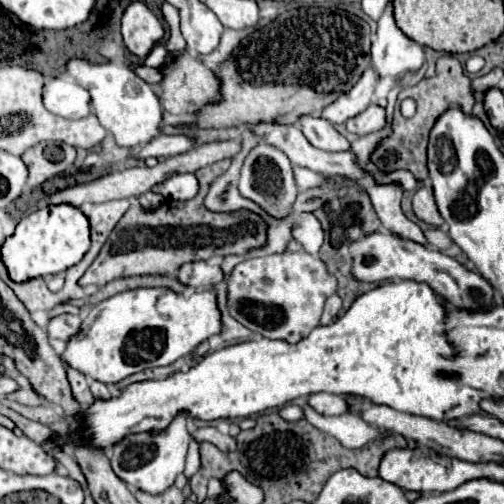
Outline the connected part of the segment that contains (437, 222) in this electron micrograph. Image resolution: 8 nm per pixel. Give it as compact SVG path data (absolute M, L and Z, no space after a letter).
M420 186L412 198L412 206L414 206L414 214L424 220L430 226L442 226L444 220L436 208L434 196L432 196L432 186Z

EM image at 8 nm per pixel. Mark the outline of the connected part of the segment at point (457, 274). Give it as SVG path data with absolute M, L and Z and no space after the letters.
M372 232L362 240L352 240L348 244L352 258L352 276L362 282L382 282L382 280L416 280L426 282L442 302L448 302L452 308L488 308L494 302L492 286L476 272L466 270L454 258L438 252L432 246L418 244L414 240L400 238L392 232Z

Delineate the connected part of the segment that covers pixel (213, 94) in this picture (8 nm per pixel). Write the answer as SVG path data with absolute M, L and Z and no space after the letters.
M186 50L168 54L168 58L162 66L162 74L164 74L164 80L160 82L160 88L162 88L164 108L166 108L166 112L170 112L174 116L198 114L206 104L214 104L214 102L222 100L220 78L210 68L206 68L198 58L190 56L190 52L186 52Z

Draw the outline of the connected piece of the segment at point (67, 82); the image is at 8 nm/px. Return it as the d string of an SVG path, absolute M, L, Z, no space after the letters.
M52 78L44 86L44 106L62 118L84 118L92 110L92 100L76 80Z

